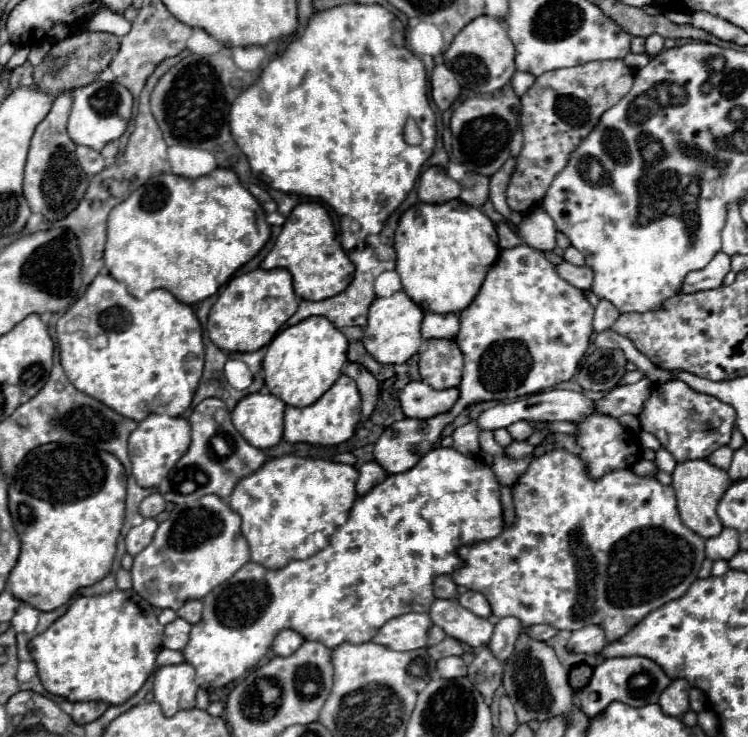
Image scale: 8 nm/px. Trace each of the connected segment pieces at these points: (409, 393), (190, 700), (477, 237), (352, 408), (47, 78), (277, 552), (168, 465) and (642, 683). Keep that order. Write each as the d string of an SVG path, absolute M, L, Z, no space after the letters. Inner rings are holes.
M409 381L399 391L399 403L405 417L429 419L449 411L459 399L459 389L433 389L425 381Z
M189 663L159 667L153 679L153 695L167 717L195 707L195 671Z
M453 199L443 205L419 203L403 213L395 231L397 267L403 291L423 313L461 313L477 297L487 271L499 257L493 221L475 207Z
M341 375L337 383L313 405L303 409L297 409L297 407L285 409L283 437L289 443L311 443L311 445L327 445L327 447L339 445L353 435L359 415L361 415L361 399L359 399L357 385L347 375Z
M79 27L67 39L57 41L51 47L49 55L35 67L35 85L49 95L59 95L63 91L73 91L83 85L89 85L113 61L117 51L119 37L111 33L87 33L85 29Z
M283 455L269 459L257 473L241 479L229 507L241 515L241 531L251 547L251 561L267 569L281 569L293 559L307 559L321 551L333 531L347 517L355 493L357 469L325 459Z
M151 413L147 419L143 419L129 437L129 457L133 463L133 477L137 479L137 483L145 489L157 487L165 479L165 475L175 467L177 459L185 455L189 443L191 443L191 427L187 419L157 413Z
M615 657L615 659L605 659L601 665L593 669L593 677L589 685L577 693L577 701L581 711L589 717L595 719L601 715L609 703L621 701L629 707L645 707L649 703L657 703L659 695L669 687L671 679L653 663L651 659L645 657Z

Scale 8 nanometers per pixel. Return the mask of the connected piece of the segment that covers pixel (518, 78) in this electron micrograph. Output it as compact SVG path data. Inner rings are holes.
M517 71L513 75L513 81L511 81L511 85L513 85L517 95L523 95L533 83L535 83L535 77L531 73L523 73L523 71Z

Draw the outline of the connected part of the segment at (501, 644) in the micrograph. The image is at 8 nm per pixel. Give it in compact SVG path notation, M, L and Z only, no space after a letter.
M503 617L495 625L495 633L487 647L501 663L505 663L509 659L509 655L513 653L513 643L515 643L519 631L521 631L521 621L517 617Z

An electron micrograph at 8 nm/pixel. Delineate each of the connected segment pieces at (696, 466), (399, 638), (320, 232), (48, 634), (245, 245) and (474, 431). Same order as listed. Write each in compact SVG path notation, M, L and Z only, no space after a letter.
M697 459L697 461L685 461L679 463L673 471L673 489L677 493L677 509L681 513L683 523L695 531L699 537L709 539L713 535L719 535L723 531L723 525L717 517L717 505L721 501L721 497L725 495L725 491L729 489L731 479L727 475L727 471L711 465L705 459Z
M407 613L387 621L375 635L375 643L393 647L395 651L411 651L427 647L427 635L433 621L425 613Z
M317 201L301 203L289 213L275 241L275 247L269 251L269 255L261 263L261 269L267 269L267 271L277 267L287 269L293 275L295 293L307 301L329 299L341 293L351 283L353 263L349 261L349 255L343 251L341 243L337 241L329 213L325 211L321 203Z
M115 589L105 595L79 597L73 601L63 617L59 617L45 633L35 635L29 641L31 657L37 663L39 679L43 687L67 701L103 701L107 705L123 705L131 699L147 681L155 669L155 657L163 649L161 645L163 625L157 621L155 609L145 603L133 589Z
M219 167L219 169L215 169L213 173L203 175L201 179L193 179L193 181L191 181L191 179L185 179L185 177L179 177L179 175L173 175L173 173L163 173L163 175L157 175L157 177L149 179L145 185L141 185L139 189L135 189L123 203L119 203L117 207L111 209L109 221L107 221L107 245L105 245L105 257L103 257L103 261L105 261L105 267L107 267L109 275L111 275L113 279L117 279L119 283L123 283L123 285L127 287L127 291L129 291L133 297L137 297L137 299L143 299L149 291L163 287L163 289L171 291L181 303L185 303L185 305L195 305L195 303L199 303L199 301L203 301L203 299L215 295L215 293L219 291L219 287L225 285L225 283L235 275L235 271L237 271L239 267L243 267L247 261L251 261L251 259L261 251L261 247L267 243L269 235L271 235L271 227L269 227L269 223L265 221L265 211L263 211L263 207L261 207L261 205L257 203L257 199L239 183L237 175L235 175L231 169Z
M474 421L457 428L452 434L453 447L460 453L475 457L477 451L480 451L479 433L480 430Z

